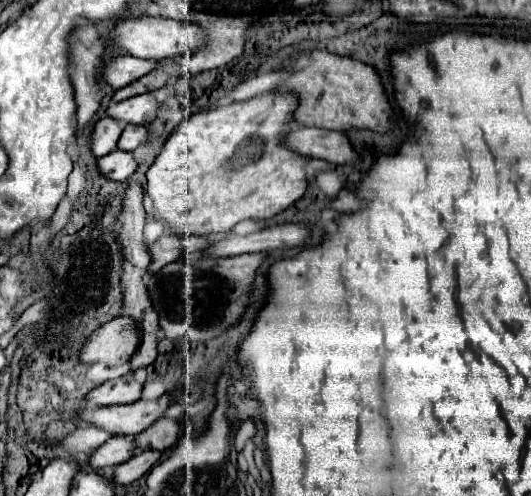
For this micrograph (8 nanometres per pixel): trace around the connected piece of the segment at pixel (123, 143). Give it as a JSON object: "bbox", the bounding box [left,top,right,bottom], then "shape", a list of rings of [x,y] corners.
{"bbox":[118,125,148,151],"shape":[[[128,125],[122,133],[122,139],[118,141],[118,149],[134,151],[146,137],[148,137],[148,127],[146,125]]]}

